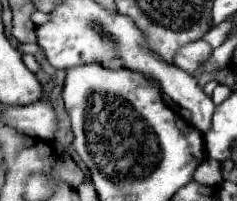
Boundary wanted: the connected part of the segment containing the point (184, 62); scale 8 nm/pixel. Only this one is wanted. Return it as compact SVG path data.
M198 40L198 42L192 42L192 44L184 44L184 48L178 48L174 62L178 64L178 68L182 68L190 74L196 74L198 66L204 60L208 60L210 52L212 52L210 44L206 44L204 40Z

